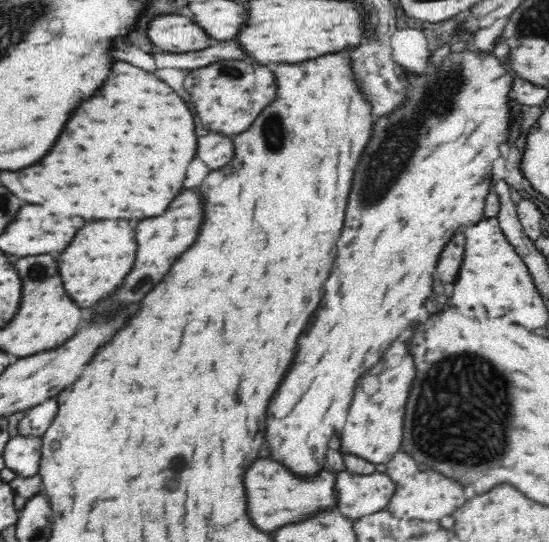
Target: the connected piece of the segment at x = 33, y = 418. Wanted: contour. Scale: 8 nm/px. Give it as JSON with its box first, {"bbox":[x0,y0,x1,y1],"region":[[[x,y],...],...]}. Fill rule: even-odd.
{"bbox":[16,398,57,437],"region":[[[55,398],[25,410],[22,418],[18,420],[16,434],[24,437],[41,437],[52,424],[57,410]]]}

